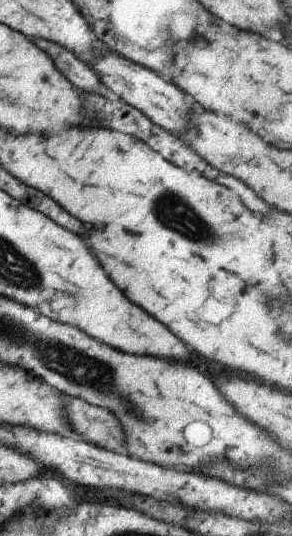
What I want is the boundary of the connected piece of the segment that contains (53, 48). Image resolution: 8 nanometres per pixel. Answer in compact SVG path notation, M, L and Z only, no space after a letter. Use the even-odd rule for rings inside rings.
M32 39L32 41L51 57L58 71L61 71L76 89L85 93L103 95L109 99L113 98L113 95L102 86L99 77L85 62L73 55L73 51L59 46L57 43L45 41L45 39Z

